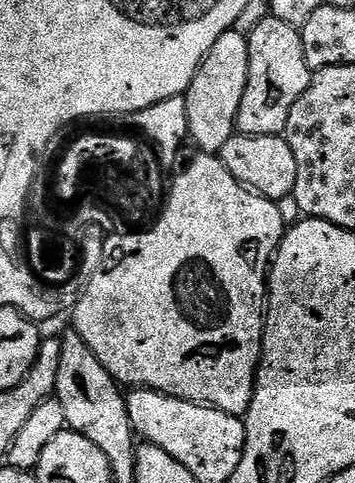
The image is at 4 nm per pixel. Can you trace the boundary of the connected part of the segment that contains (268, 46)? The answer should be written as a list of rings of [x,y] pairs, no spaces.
[[[269,17],[253,28],[247,43],[249,80],[245,84],[245,96],[241,96],[241,108],[235,121],[238,133],[253,136],[282,135],[289,124],[289,112],[293,112],[293,104],[297,104],[297,100],[301,100],[309,88],[313,73],[305,60],[300,27]]]

